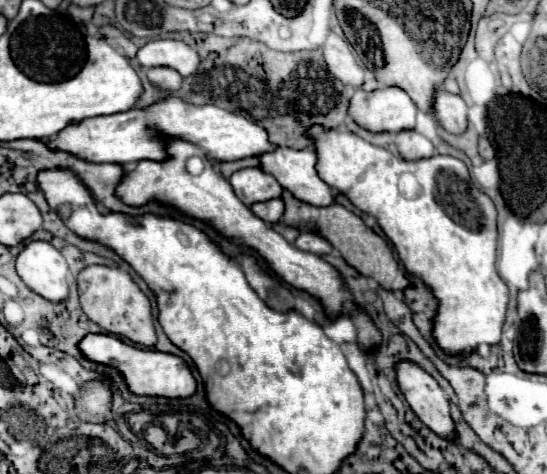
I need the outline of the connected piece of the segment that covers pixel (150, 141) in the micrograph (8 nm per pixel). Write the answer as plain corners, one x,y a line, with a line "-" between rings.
166,98
146,110
126,110
110,116
94,116
84,118
80,122
72,122
62,128
52,140
46,142
50,150
68,152
80,160
88,162
140,162
140,160
162,160
166,156
162,136
182,138
188,142
198,144
200,148
208,150
208,156
218,162
240,160
248,156
260,156
274,146
268,142
268,134
264,128
256,126
252,120
244,116
236,116
232,112
224,112
216,106
194,106
182,102
180,98

